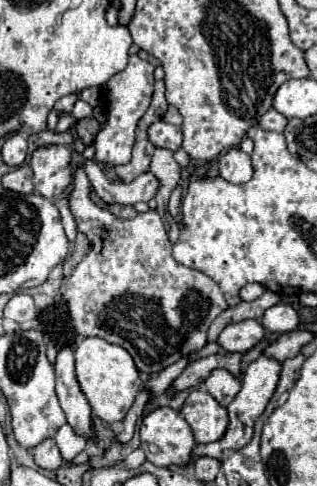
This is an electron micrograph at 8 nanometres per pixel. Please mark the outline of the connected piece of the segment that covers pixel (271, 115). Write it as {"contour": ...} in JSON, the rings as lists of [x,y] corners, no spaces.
{"contour":[[[271,109],[271,111],[267,111],[267,113],[259,119],[259,125],[261,125],[263,129],[267,129],[267,131],[283,131],[285,125],[287,125],[287,117],[281,115],[279,111]]]}

